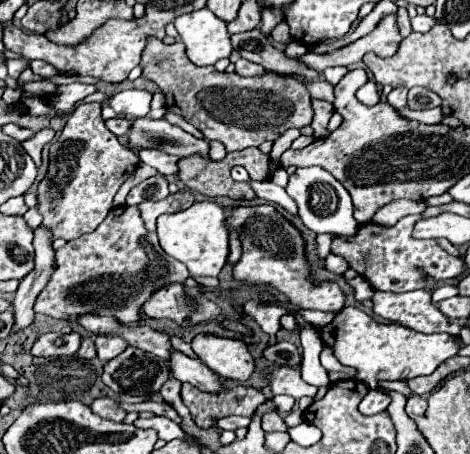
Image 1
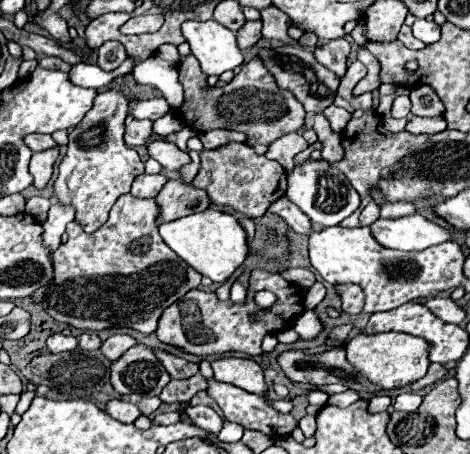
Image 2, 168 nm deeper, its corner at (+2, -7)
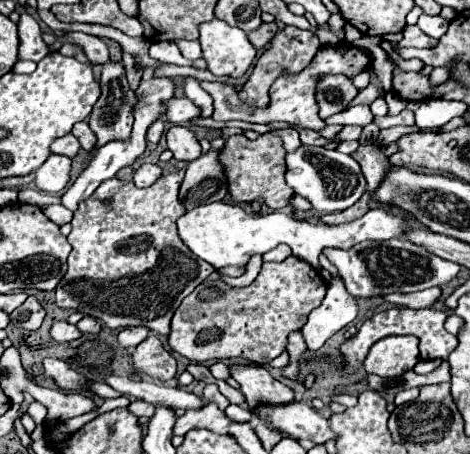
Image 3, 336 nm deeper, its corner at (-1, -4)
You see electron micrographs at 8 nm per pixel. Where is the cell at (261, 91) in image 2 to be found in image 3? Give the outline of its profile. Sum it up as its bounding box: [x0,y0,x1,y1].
[239,25,321,107]

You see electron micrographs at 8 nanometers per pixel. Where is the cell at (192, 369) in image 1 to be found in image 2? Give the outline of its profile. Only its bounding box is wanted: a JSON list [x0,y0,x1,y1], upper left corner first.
[206,380,298,438]

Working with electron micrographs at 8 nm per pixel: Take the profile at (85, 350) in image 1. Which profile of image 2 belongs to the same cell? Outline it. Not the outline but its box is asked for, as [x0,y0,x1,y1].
[78,332,102,352]

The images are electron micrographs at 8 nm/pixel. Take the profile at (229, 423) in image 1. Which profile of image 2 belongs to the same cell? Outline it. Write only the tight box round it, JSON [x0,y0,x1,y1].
[186,406,224,434]

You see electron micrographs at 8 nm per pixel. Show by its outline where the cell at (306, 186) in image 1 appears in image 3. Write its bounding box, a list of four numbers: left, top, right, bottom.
[285,145,367,213]

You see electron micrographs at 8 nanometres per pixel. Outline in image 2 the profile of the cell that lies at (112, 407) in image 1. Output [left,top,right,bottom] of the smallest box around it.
[106,398,140,422]

